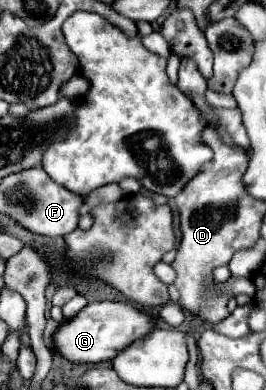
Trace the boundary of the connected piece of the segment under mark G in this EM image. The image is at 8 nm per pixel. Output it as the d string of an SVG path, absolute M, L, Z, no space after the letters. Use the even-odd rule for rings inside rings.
M94 302L84 306L76 316L68 322L60 324L60 328L52 334L52 350L60 354L64 360L74 364L98 364L112 360L118 350L126 348L134 338L140 338L146 330L154 328L154 320L126 302Z

